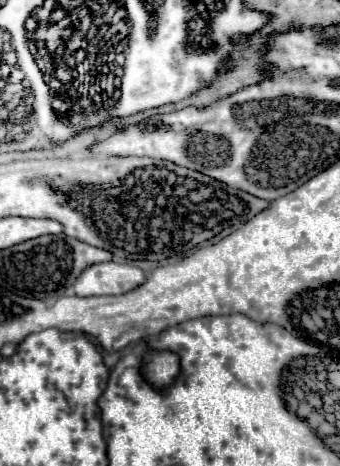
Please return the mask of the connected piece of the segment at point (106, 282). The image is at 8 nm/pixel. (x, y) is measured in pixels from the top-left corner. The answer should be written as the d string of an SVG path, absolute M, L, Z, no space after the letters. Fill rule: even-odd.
M95 263L87 267L75 281L75 295L119 295L135 289L145 281L145 271L127 263Z

